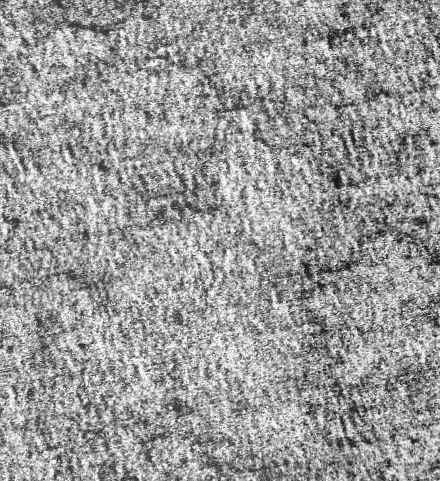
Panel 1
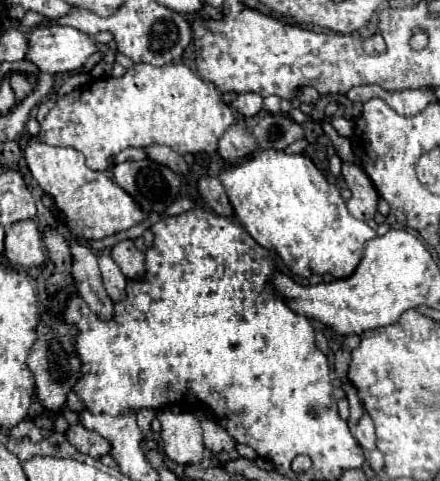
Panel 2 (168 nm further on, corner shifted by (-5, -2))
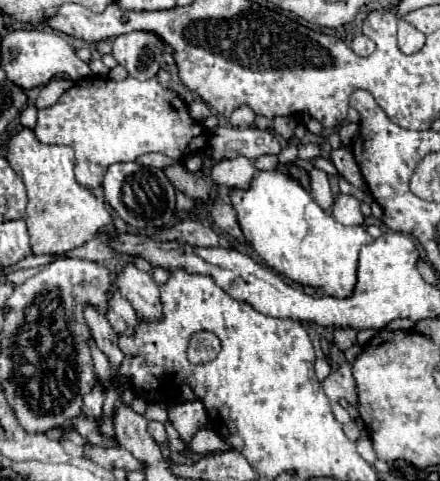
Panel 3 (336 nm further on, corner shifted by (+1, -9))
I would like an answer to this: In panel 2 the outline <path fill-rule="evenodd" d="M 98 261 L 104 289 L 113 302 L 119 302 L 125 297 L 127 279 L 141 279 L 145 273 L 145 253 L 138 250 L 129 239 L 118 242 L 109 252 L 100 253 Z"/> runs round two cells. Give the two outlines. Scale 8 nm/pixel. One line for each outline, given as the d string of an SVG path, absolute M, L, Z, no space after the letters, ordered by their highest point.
M122 240L111 248L110 255L127 279L141 279L145 273L145 253L132 240Z
M102 252L98 257L104 289L113 302L119 302L125 297L127 276L123 275L110 252Z

